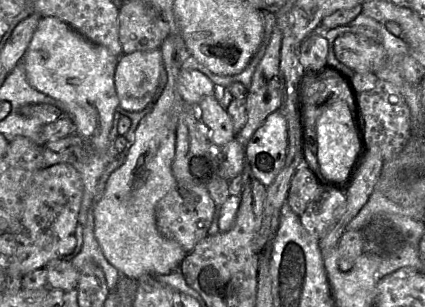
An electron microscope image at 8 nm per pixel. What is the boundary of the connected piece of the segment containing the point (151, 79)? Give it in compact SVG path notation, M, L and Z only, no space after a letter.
M159 49L123 53L117 60L114 84L119 106L127 111L142 111L154 103L163 70Z

